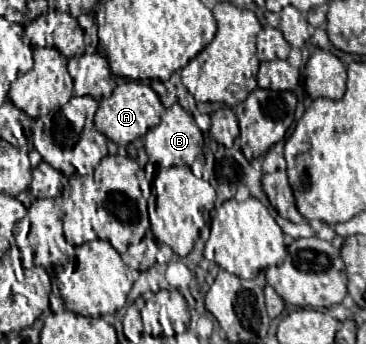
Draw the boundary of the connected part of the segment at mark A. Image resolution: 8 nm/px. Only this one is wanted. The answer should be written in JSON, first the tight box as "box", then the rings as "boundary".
{"box":[95,80,165,144],"boundary":[[[127,80],[123,84],[119,84],[109,98],[103,98],[99,102],[99,108],[95,114],[95,128],[99,132],[103,132],[109,140],[113,140],[115,144],[129,144],[135,138],[145,135],[155,124],[159,124],[163,110],[165,108],[163,108],[157,92],[151,86],[147,86],[143,82]]]}

